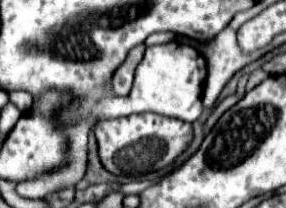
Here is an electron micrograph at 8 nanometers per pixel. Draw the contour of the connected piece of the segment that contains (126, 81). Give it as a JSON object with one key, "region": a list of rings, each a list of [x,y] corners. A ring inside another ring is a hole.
{"region":[[[144,43],[139,47],[135,47],[129,57],[125,59],[125,63],[115,71],[115,77],[113,77],[113,91],[117,95],[129,95],[131,87],[133,87],[133,79],[135,79],[135,69],[137,65],[141,63],[144,56],[146,46]]]}

